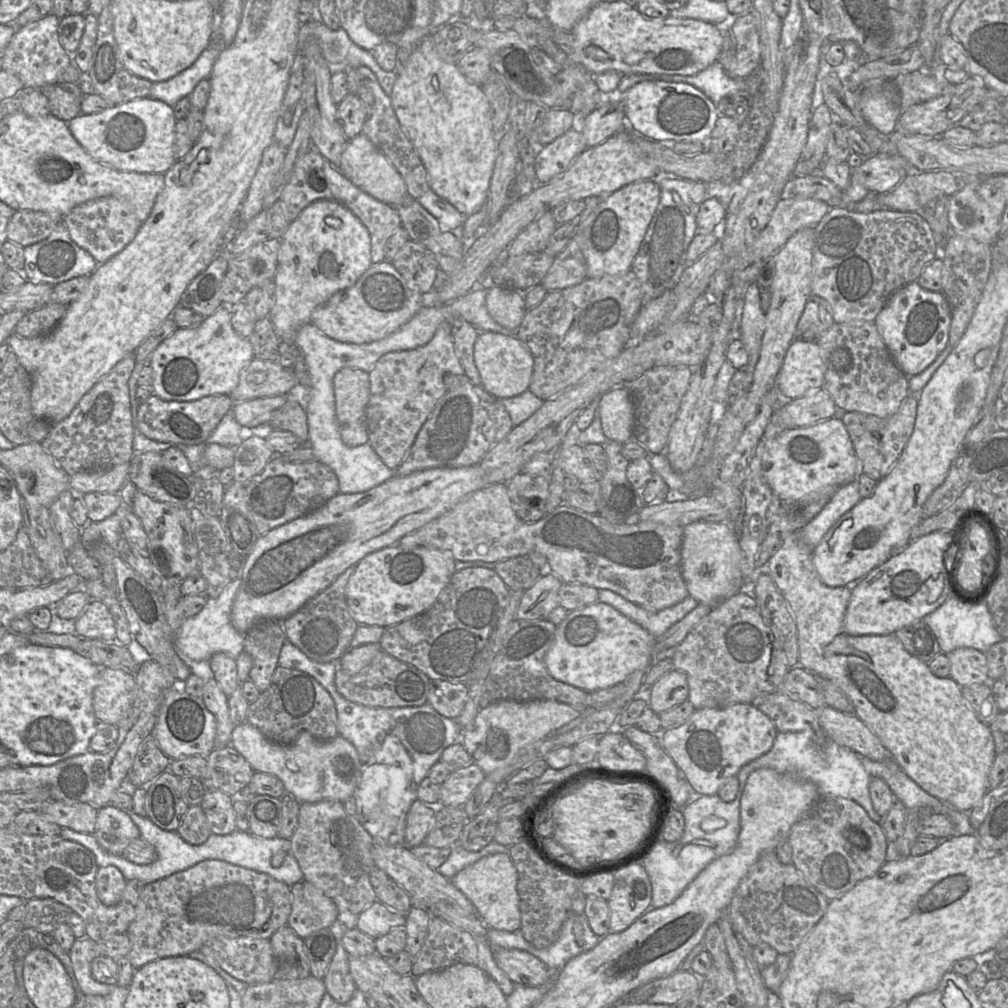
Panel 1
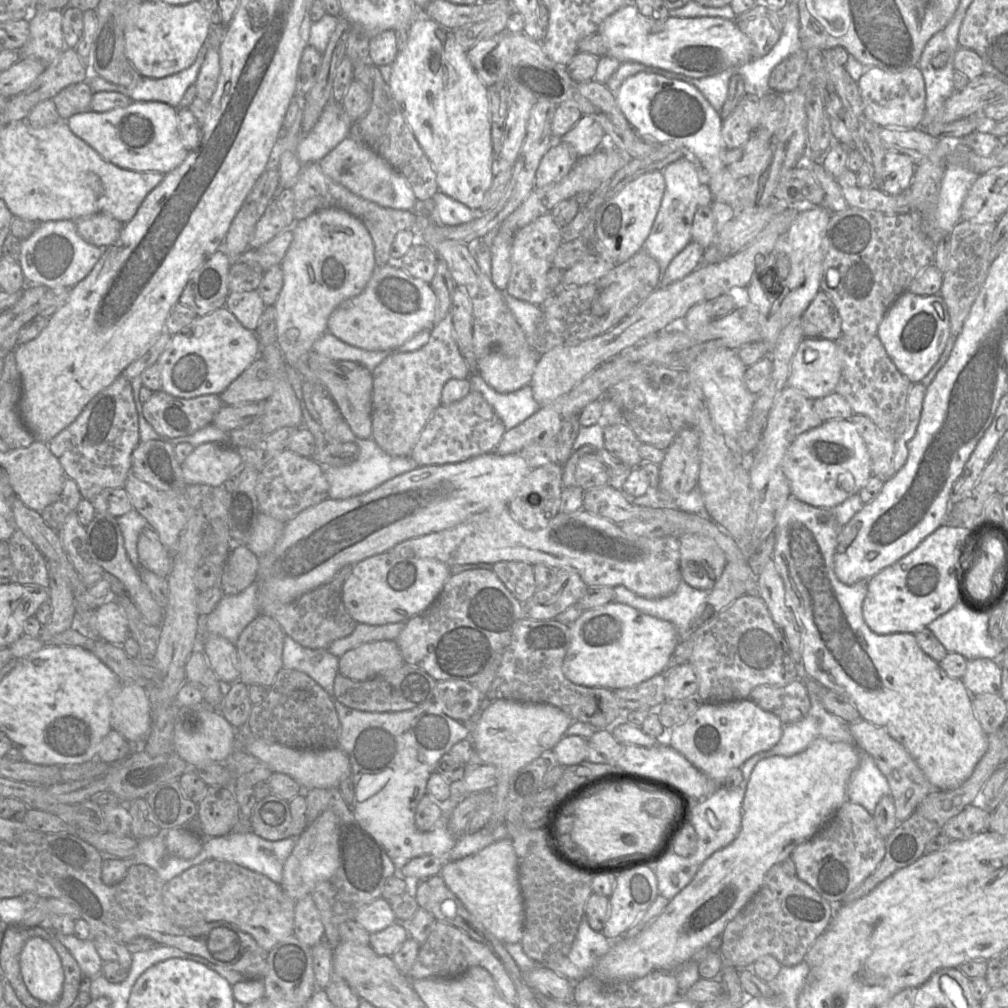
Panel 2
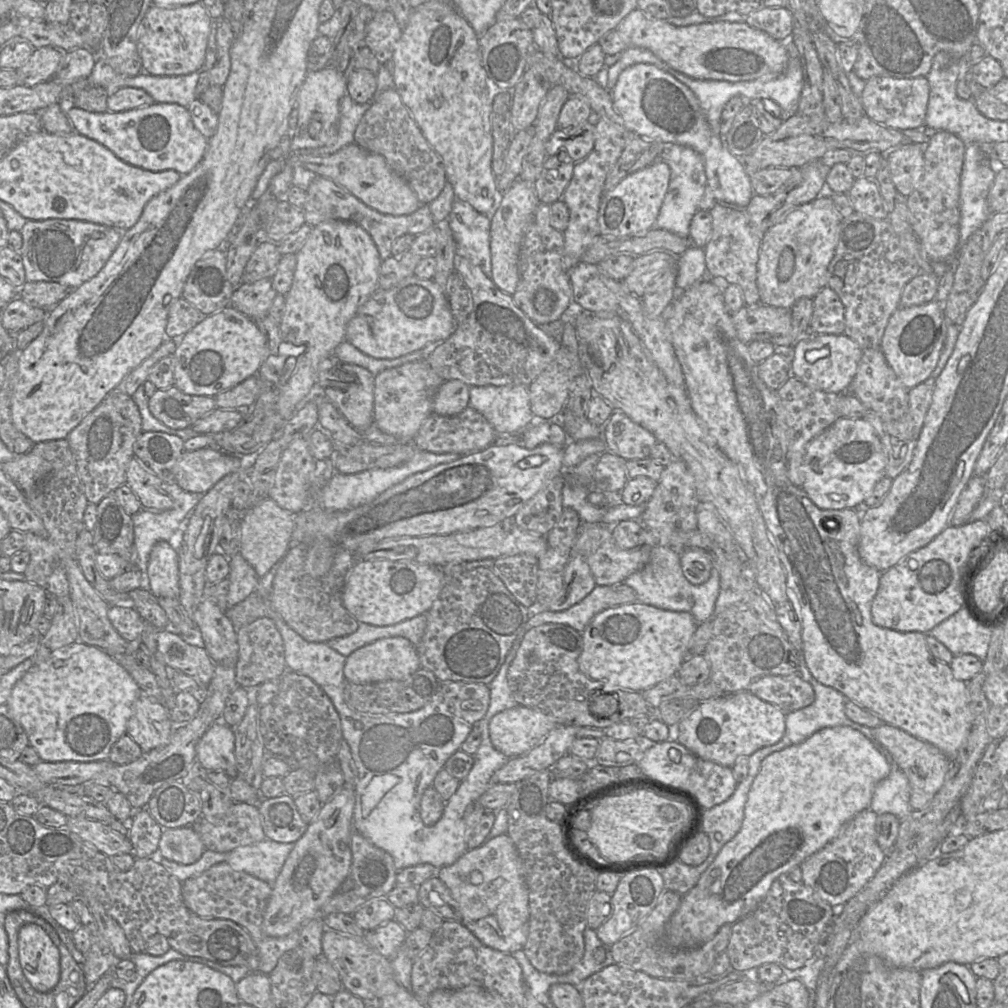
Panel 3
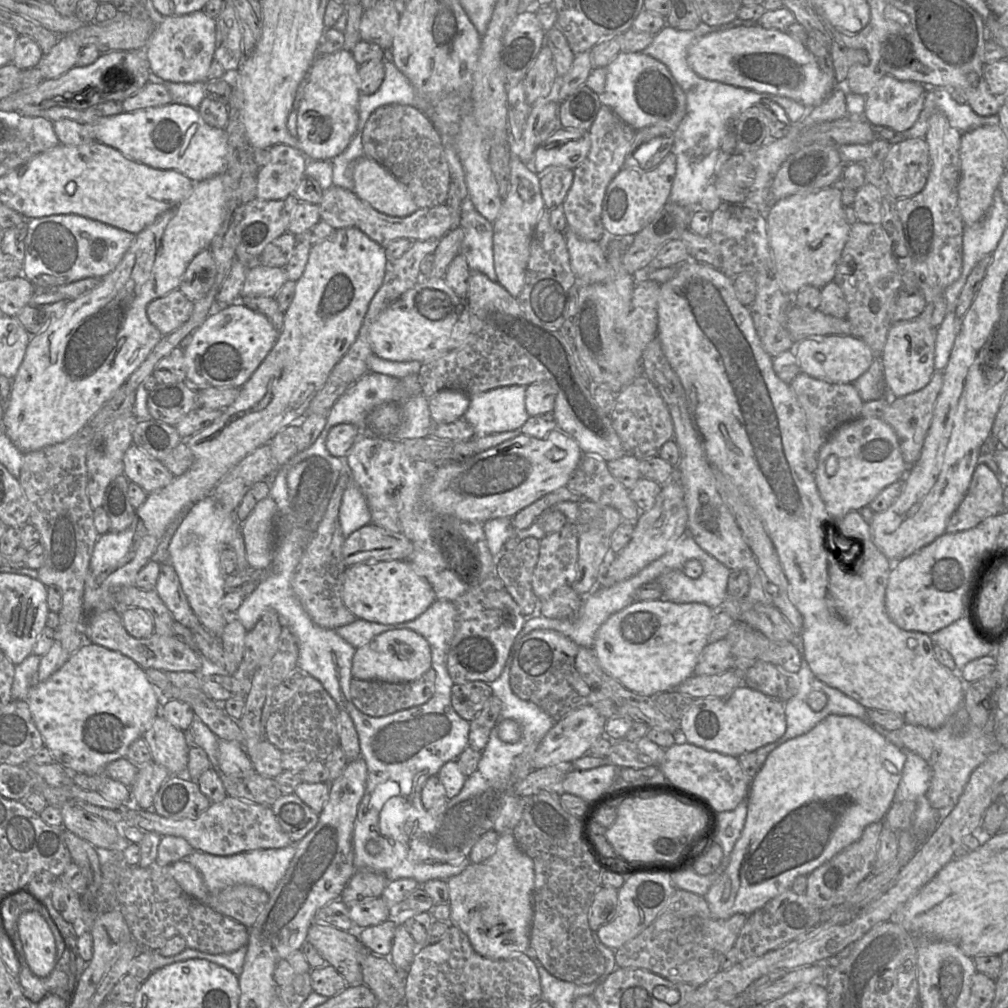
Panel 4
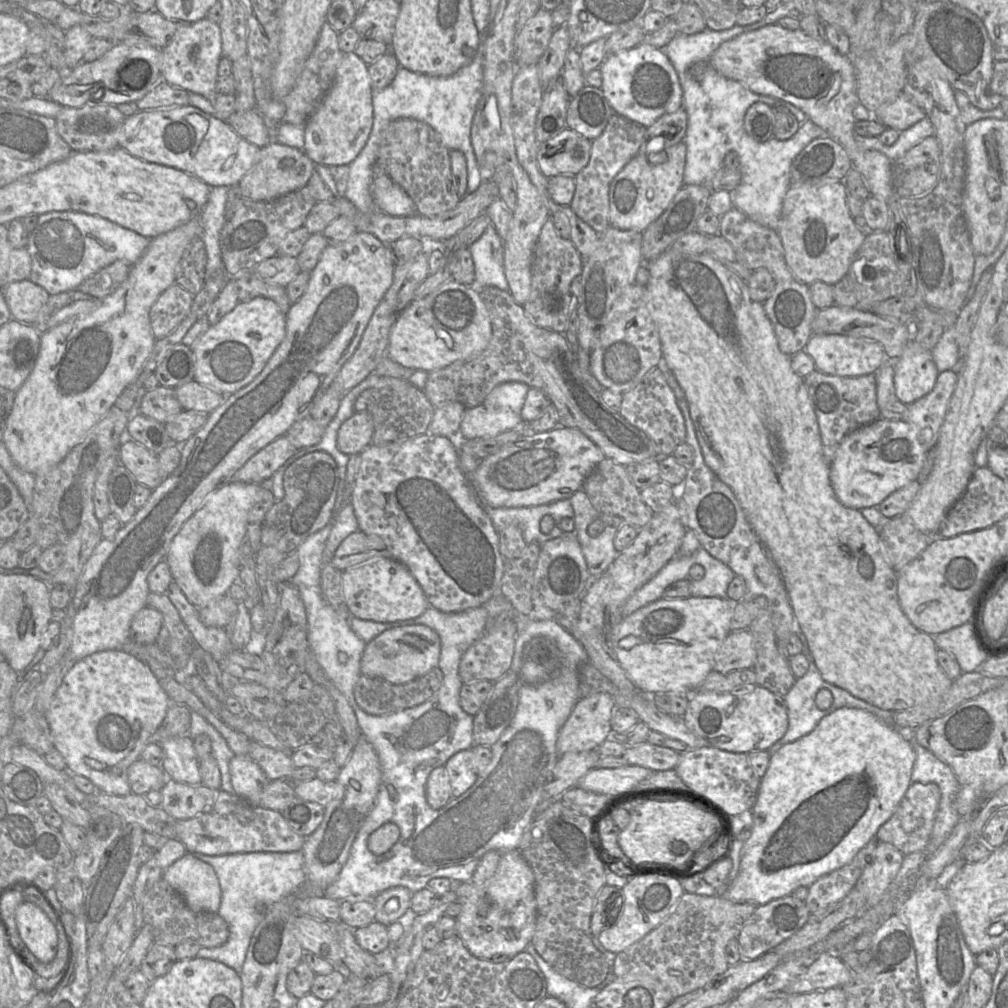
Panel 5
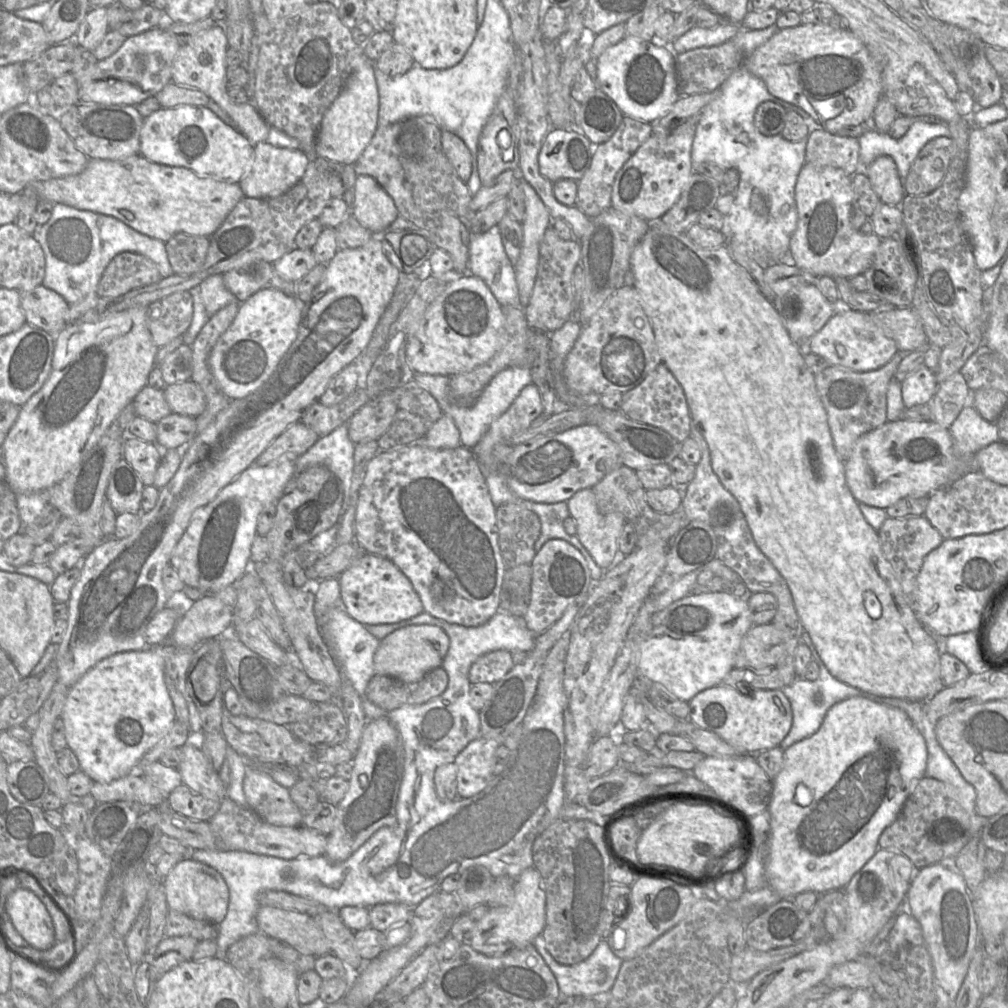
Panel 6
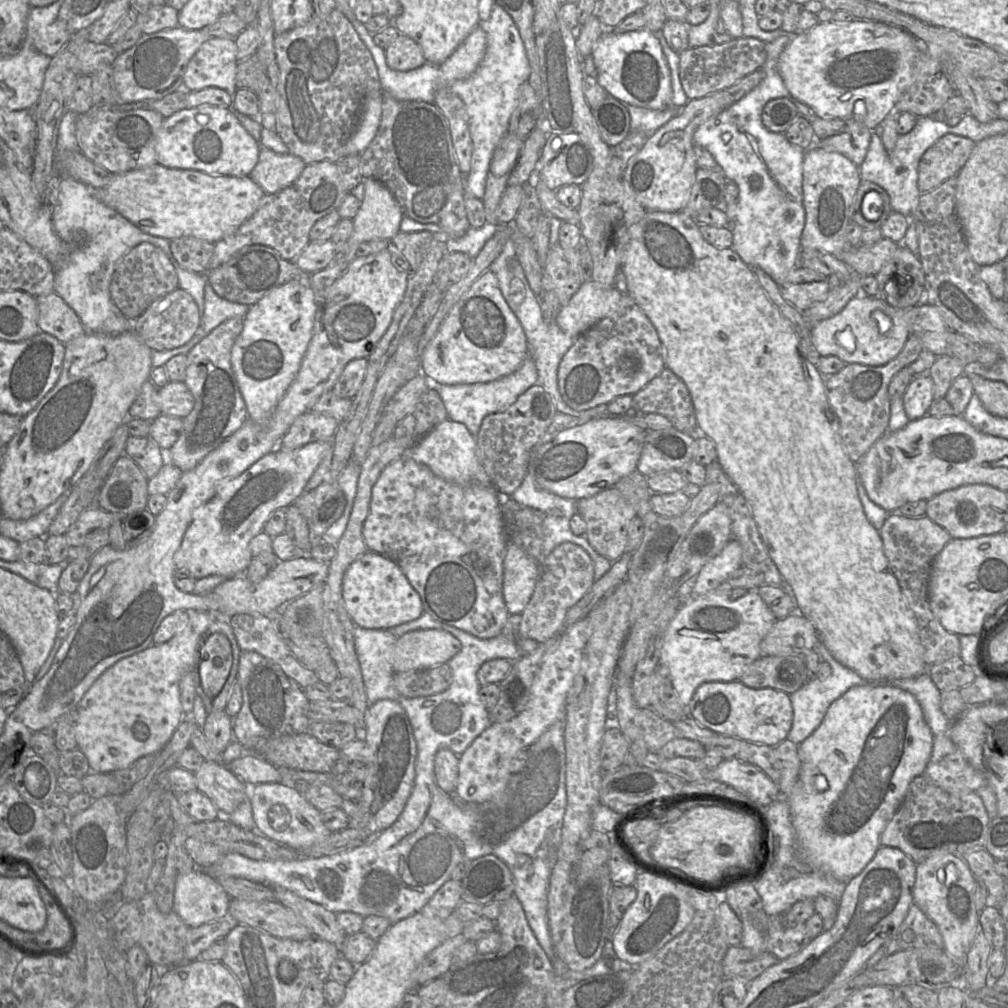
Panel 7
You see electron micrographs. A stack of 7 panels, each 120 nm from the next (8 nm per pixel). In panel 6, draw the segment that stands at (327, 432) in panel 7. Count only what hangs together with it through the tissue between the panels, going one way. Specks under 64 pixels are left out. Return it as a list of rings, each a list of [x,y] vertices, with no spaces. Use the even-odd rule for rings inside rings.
[[[301,421],[288,427],[256,459],[253,465],[265,466],[283,455],[301,455],[320,437]]]

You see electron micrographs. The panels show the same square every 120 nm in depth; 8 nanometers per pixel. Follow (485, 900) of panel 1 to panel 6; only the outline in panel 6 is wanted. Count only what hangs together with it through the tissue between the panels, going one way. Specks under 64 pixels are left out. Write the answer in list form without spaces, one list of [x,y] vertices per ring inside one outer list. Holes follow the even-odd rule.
[[[534,868],[525,869],[514,880],[514,901],[509,906],[489,908],[485,915],[476,921],[476,927],[468,944],[477,952],[487,956],[502,956],[512,950],[522,949],[540,935],[545,925],[546,893],[539,872]]]

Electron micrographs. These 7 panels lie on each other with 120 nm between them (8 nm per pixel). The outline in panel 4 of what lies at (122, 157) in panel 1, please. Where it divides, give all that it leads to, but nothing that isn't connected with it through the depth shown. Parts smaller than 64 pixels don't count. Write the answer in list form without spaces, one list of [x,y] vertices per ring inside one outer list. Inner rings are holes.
[[[170,103],[111,116],[102,116],[94,107],[77,110],[53,106],[42,110],[14,112],[43,117],[52,122],[71,119],[81,124],[91,124],[95,141],[113,147],[126,157],[152,168],[176,170],[194,183],[223,174],[228,168],[230,146],[226,130],[209,126],[196,109],[186,105]]]

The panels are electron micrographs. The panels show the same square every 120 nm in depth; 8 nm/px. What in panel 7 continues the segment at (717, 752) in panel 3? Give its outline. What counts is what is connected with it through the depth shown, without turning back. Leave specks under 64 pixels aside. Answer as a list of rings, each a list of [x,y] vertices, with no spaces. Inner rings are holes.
[[[739,681],[707,682],[693,694],[687,715],[716,734],[775,747],[787,739],[792,726],[790,695],[772,688],[749,688]]]

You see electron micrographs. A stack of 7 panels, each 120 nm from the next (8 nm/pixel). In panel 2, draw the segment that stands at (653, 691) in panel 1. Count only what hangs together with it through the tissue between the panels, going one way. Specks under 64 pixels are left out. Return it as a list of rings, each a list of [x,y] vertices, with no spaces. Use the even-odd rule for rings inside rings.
[[[689,663],[666,669],[664,675],[666,701],[683,700],[696,696],[698,690],[697,677]]]

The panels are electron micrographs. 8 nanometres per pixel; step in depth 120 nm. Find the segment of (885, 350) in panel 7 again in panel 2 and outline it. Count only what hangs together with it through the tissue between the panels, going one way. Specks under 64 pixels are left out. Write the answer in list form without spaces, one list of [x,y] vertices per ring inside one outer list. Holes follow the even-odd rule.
[[[804,337],[792,357],[787,385],[816,399],[835,392],[840,375],[836,342]]]

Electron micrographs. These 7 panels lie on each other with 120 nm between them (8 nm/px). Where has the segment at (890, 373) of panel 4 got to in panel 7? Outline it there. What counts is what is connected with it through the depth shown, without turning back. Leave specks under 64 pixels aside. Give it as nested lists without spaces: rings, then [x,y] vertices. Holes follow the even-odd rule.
[[[929,375],[914,376],[903,395],[904,409],[909,420],[924,417],[933,400],[931,377]]]

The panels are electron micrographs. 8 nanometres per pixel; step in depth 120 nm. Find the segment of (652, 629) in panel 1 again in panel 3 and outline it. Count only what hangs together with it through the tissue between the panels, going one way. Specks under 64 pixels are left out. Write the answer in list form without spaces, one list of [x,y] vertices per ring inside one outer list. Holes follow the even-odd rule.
[[[664,546],[653,547],[647,565],[627,577],[623,583],[636,591],[639,603],[663,610],[688,612],[699,624],[714,616],[715,604],[720,591],[720,575],[717,568],[713,566],[708,581],[694,585],[683,574],[680,554]]]

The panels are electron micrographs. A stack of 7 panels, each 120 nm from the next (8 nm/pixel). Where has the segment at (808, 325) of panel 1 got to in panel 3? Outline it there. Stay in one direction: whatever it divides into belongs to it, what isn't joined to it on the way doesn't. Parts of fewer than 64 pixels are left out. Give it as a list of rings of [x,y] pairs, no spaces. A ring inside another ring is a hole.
[[[828,286],[821,289],[813,298],[813,313],[809,330],[811,334],[844,333],[844,306],[836,292]]]

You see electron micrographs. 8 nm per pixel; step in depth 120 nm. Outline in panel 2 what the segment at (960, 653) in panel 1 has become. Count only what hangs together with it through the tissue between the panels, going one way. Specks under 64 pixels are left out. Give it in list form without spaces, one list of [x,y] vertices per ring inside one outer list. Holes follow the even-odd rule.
[[[987,658],[968,660],[962,682],[971,695],[997,694],[1001,691],[1002,667]]]

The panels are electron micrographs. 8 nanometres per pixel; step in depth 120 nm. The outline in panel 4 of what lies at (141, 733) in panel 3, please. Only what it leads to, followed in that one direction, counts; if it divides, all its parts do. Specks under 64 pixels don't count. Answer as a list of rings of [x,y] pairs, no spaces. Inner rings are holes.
[[[159,714],[142,737],[155,763],[164,766],[171,775],[185,775],[190,750],[187,731],[175,728]]]

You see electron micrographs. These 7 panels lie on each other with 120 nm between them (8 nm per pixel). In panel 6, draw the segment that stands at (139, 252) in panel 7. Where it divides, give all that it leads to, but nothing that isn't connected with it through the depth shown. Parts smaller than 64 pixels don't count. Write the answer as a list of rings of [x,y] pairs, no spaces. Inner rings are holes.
[[[126,251],[109,262],[96,293],[102,298],[115,298],[160,279],[161,274],[153,261],[141,254]]]

